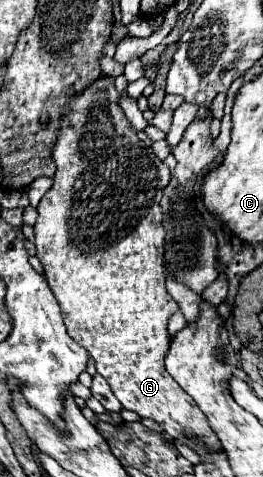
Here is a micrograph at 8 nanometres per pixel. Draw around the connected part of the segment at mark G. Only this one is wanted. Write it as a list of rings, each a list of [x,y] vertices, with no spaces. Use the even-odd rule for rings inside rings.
[[[102,75],[82,93],[68,99],[64,113],[60,115],[52,159],[58,169],[52,187],[38,205],[34,237],[36,257],[40,259],[46,281],[60,303],[68,335],[90,353],[96,361],[98,373],[108,381],[124,409],[138,413],[142,419],[160,423],[168,435],[194,449],[202,461],[218,455],[222,445],[214,429],[208,425],[206,415],[164,369],[164,357],[170,345],[168,319],[178,311],[178,303],[166,291],[162,261],[164,229],[160,199],[162,189],[170,181],[170,169],[136,137],[136,131],[126,121],[118,105],[114,77]]]

